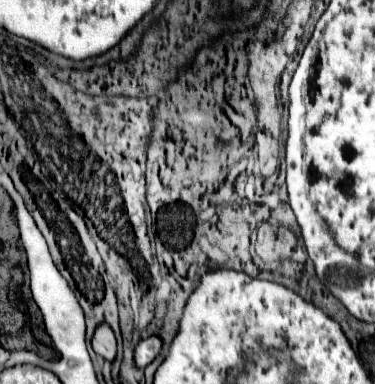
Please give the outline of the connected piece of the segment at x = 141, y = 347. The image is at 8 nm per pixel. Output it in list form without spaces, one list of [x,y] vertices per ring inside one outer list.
[[[150,336],[150,338],[144,338],[138,346],[136,346],[136,350],[134,350],[134,364],[136,364],[136,368],[146,368],[154,358],[156,358],[156,354],[160,352],[160,348],[162,348],[162,342],[160,342],[160,338],[156,338],[156,336]]]

